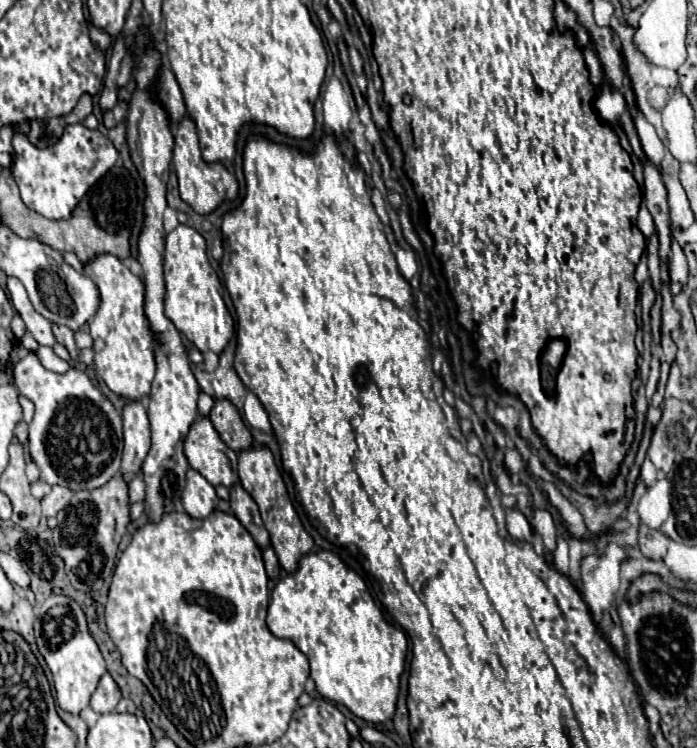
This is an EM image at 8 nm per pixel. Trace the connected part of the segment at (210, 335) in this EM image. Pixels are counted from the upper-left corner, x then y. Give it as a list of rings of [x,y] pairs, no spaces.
[[[178,225],[172,233],[166,235],[164,283],[166,283],[164,315],[202,353],[212,351],[220,355],[234,337],[234,319],[230,317],[224,299],[218,293],[220,291],[218,273],[212,269],[206,257],[206,241],[196,229],[188,225]]]

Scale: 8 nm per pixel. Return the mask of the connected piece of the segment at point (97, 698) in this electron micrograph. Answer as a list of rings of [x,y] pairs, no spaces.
[[[106,673],[106,675],[100,679],[98,689],[96,689],[94,695],[92,695],[90,707],[92,707],[96,713],[104,715],[104,713],[114,711],[114,707],[118,705],[120,699],[122,699],[122,695],[120,695],[120,689],[118,689],[116,681],[110,677],[110,673]]]

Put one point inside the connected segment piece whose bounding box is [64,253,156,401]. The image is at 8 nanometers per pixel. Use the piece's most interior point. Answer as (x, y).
(125, 347)

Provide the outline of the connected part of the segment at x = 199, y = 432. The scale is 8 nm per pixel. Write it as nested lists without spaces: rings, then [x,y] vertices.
[[[196,419],[184,441],[184,453],[190,467],[198,471],[208,483],[230,489],[240,481],[236,453],[224,445],[210,419]]]

